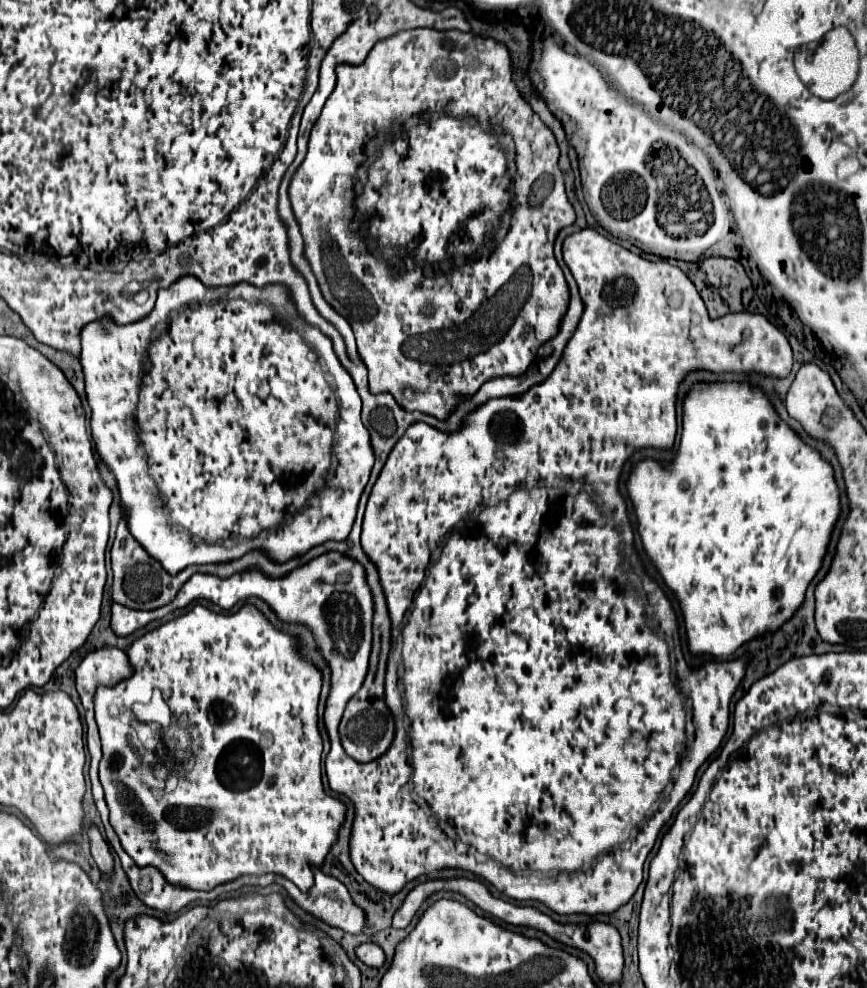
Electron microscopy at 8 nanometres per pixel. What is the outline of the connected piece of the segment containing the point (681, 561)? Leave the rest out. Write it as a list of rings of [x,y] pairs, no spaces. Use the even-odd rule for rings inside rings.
[[[697,383],[693,391],[687,395],[687,399],[683,401],[683,435],[681,435],[679,453],[675,455],[673,465],[663,467],[653,459],[645,459],[637,463],[635,469],[631,471],[631,477],[627,479],[627,491],[635,505],[643,547],[649,559],[653,561],[653,565],[659,569],[665,585],[675,593],[675,597],[681,603],[691,653],[709,653],[713,657],[729,657],[731,653],[735,653],[737,647],[741,647],[749,639],[775,631],[787,619],[791,619],[791,615],[801,607],[805,599],[807,585],[811,583],[815,573],[821,569],[833,525],[841,513],[839,489],[835,485],[831,465],[823,461],[815,449],[805,445],[787,423],[779,419],[779,415],[775,413],[775,409],[771,407],[771,403],[767,401],[761,389],[757,387],[753,389],[747,383],[743,385],[739,383]]]

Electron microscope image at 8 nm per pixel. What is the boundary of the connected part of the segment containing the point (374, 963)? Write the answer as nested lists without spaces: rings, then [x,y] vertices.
[[[363,943],[355,951],[357,951],[357,957],[369,967],[381,967],[385,963],[385,953],[375,943]]]

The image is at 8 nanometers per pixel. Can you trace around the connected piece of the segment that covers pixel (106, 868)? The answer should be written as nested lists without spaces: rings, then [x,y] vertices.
[[[95,825],[89,829],[89,837],[91,837],[91,855],[93,855],[99,871],[103,875],[111,875],[113,873],[113,855],[109,851],[109,843],[101,837],[101,833]]]

